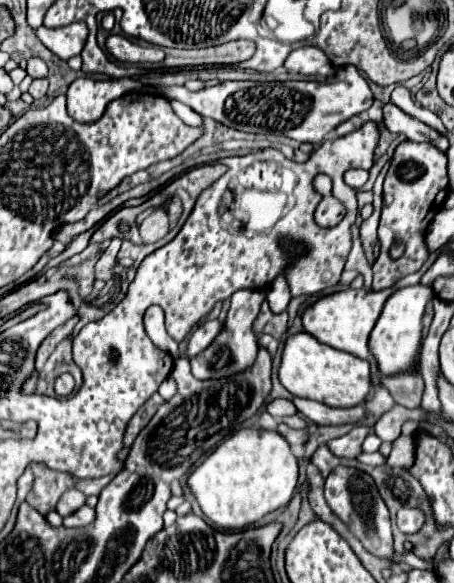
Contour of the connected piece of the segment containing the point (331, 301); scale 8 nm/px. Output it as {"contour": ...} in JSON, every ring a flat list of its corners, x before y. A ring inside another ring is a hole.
{"contour":[[429,257,420,271,405,276,398,280,392,288,380,290,380,292,370,292,364,288,360,288,360,290,346,288,346,290,340,290,340,292,334,292,334,294,328,294,328,296,316,300,302,314,304,332,316,336,316,340,320,340,326,346,338,348,342,352,350,352,358,358,368,358,370,356,368,338,370,338,370,332,372,332,372,328,380,316,380,310,382,310,386,298,398,289,419,284,421,277,433,262,432,257]]}

